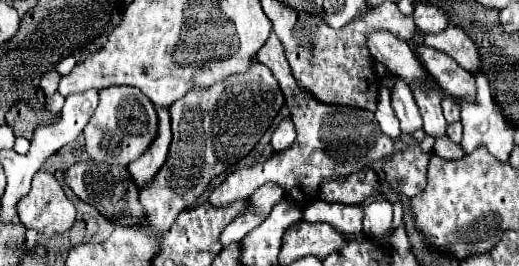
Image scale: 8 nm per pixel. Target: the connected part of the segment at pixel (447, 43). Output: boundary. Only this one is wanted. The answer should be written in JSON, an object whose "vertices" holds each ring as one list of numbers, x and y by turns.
{"vertices":[[447,26,439,34,425,34,423,44,431,46,431,48,435,48,439,52,445,52,453,60,457,60,457,64,461,68,465,68,471,74,481,72,481,62,479,62,479,54,477,54,475,44,457,26]]}

